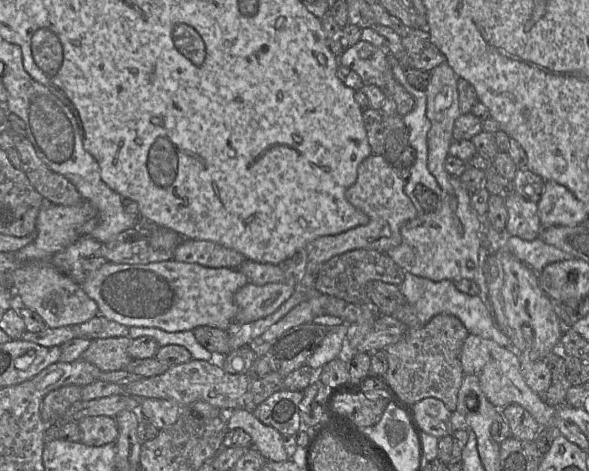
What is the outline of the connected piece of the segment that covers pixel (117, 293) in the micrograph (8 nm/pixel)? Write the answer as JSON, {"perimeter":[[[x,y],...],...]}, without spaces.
{"perimeter":[[[170,259],[148,264],[106,262],[80,286],[96,302],[99,314],[109,320],[128,327],[180,332],[201,326],[232,330],[237,313],[234,294],[247,283],[247,277],[233,268],[210,268]]]}

